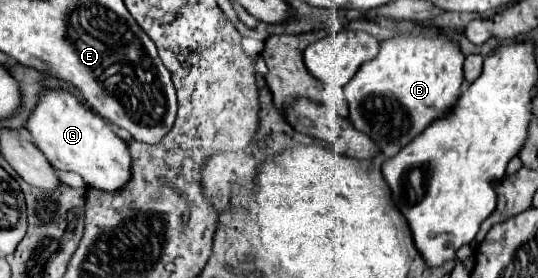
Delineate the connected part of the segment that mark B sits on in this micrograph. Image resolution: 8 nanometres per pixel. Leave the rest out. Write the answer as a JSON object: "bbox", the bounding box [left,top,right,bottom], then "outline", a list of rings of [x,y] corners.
{"bbox":[345,34,465,148],"outline":[[[409,34],[409,36],[399,36],[383,42],[377,58],[365,62],[357,72],[355,80],[351,80],[345,86],[345,100],[349,106],[351,124],[381,146],[385,144],[395,144],[399,148],[407,146],[431,122],[439,120],[439,116],[447,116],[455,100],[461,96],[463,60],[465,56],[461,54],[459,42],[453,40],[453,36],[439,34],[435,38],[429,38],[423,34]]]}

